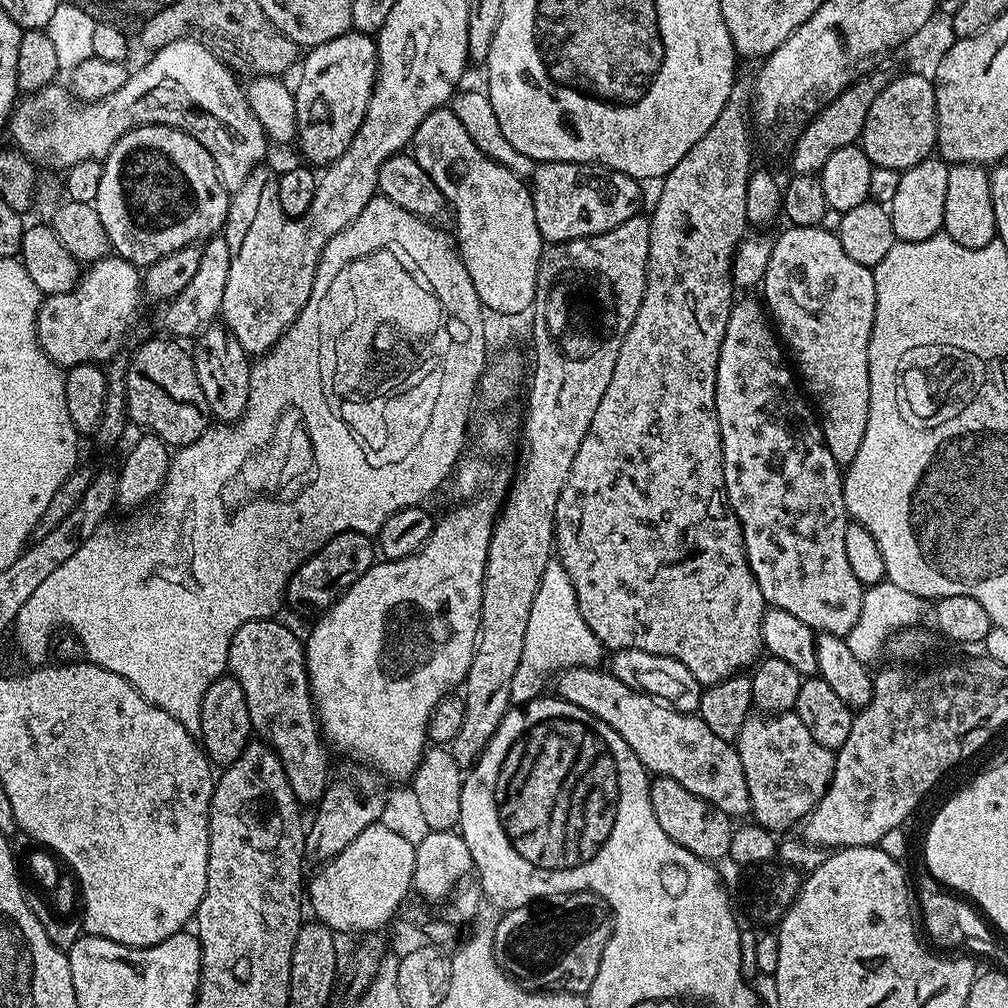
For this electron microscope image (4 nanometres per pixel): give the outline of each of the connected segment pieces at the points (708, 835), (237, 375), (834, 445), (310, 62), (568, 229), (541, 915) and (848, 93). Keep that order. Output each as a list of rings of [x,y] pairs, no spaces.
[[[656,776],[651,781],[650,804],[654,806],[654,818],[658,818],[658,826],[662,826],[662,830],[666,830],[666,834],[670,834],[678,846],[709,862],[720,862],[720,859],[727,857],[734,829],[733,817],[698,798],[698,794],[690,794],[690,790],[678,786],[678,782],[669,776]]]
[[[216,326],[205,331],[200,337],[200,345],[193,347],[195,374],[201,383],[202,394],[206,395],[209,413],[221,423],[235,423],[244,414],[249,400],[249,378],[251,359],[249,353],[231,336]]]
[[[821,226],[786,228],[780,237],[772,240],[770,262],[766,262],[766,274],[762,281],[762,300],[779,339],[786,345],[791,359],[792,356],[796,359],[794,368],[799,383],[818,413],[820,429],[824,431],[824,441],[830,454],[834,454],[834,462],[847,466],[854,462],[858,449],[862,447],[866,418],[870,414],[868,343],[876,305],[872,269],[854,262],[854,258],[842,250],[842,242],[835,231]]]
[[[355,30],[342,34],[338,38],[330,38],[330,42],[322,42],[316,48],[311,49],[307,53],[308,57],[303,57],[302,67],[299,69],[300,81],[294,84],[294,95],[296,100],[296,136],[295,143],[300,143],[300,152],[305,156],[307,163],[312,166],[316,164],[332,164],[341,159],[346,150],[346,146],[350,146],[350,142],[354,138],[354,134],[358,130],[358,126],[362,126],[364,121],[364,115],[366,114],[366,106],[370,102],[370,94],[372,93],[372,87],[376,85],[376,41],[367,32],[357,32]]]
[[[546,160],[537,163],[530,177],[530,187],[538,230],[541,232],[542,240],[549,245],[587,236],[597,236],[606,230],[614,230],[614,226],[622,226],[622,222],[634,218],[641,211],[641,181],[616,172],[613,168],[601,168],[599,164],[571,164],[570,162]]]
[[[567,892],[521,908],[507,909],[500,917],[492,945],[500,969],[529,992],[587,994],[590,986],[594,986],[602,962],[602,950],[606,950],[606,942],[610,942],[611,937],[612,911],[608,903],[593,892]]]
[[[868,74],[857,80],[849,88],[845,88],[842,94],[838,94],[838,98],[831,100],[817,116],[812,117],[790,149],[793,173],[819,173],[826,158],[830,158],[830,154],[835,154],[837,150],[859,141],[862,130],[866,126],[866,114],[874,98],[878,98],[885,85],[883,79],[875,80],[874,77],[875,75]]]

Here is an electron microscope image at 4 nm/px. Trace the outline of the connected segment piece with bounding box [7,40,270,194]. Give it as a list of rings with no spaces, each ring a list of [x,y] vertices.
[[[196,40],[170,42],[153,51],[149,64],[133,71],[128,80],[114,94],[102,100],[76,102],[73,106],[68,100],[60,100],[59,83],[53,82],[37,92],[29,92],[17,99],[9,119],[7,131],[12,132],[11,143],[23,152],[33,164],[44,168],[60,168],[67,170],[78,162],[87,160],[103,161],[110,154],[114,145],[132,128],[140,128],[144,124],[161,124],[182,130],[190,134],[214,158],[214,166],[218,170],[218,178],[222,186],[230,194],[237,192],[250,178],[257,166],[265,163],[264,155],[270,147],[270,139],[258,118],[251,110],[245,89],[240,88],[237,73],[219,59],[204,43]]]

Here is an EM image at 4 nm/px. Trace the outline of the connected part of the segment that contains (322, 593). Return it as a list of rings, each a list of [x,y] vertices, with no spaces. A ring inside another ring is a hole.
[[[343,532],[330,538],[326,546],[302,562],[302,566],[298,566],[298,570],[288,579],[287,607],[316,608],[315,610],[329,608],[345,590],[358,582],[358,578],[362,578],[362,574],[366,574],[366,570],[372,568],[372,552],[374,556],[373,537],[363,532]]]

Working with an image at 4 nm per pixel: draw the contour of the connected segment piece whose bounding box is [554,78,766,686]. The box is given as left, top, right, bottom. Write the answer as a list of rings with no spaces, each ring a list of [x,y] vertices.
[[[744,78],[737,79],[736,85],[730,90],[728,104],[722,110],[722,114],[718,114],[718,122],[714,122],[714,126],[710,126],[710,130],[706,130],[706,134],[702,134],[702,138],[698,138],[694,146],[690,146],[686,158],[682,158],[682,162],[678,162],[678,166],[674,166],[674,170],[670,170],[670,174],[663,177],[659,185],[660,197],[656,200],[656,209],[650,212],[648,222],[650,254],[642,306],[638,306],[638,314],[634,314],[634,322],[630,330],[626,330],[626,338],[622,338],[622,350],[618,350],[618,362],[614,362],[614,374],[610,374],[610,386],[606,386],[606,394],[602,394],[602,402],[598,402],[598,410],[590,422],[590,430],[586,438],[582,438],[582,446],[578,446],[574,466],[570,466],[570,476],[562,486],[562,494],[558,494],[556,511],[555,555],[574,586],[574,594],[578,598],[578,610],[582,610],[582,618],[586,618],[586,626],[594,630],[594,634],[605,649],[633,648],[646,650],[646,654],[662,654],[666,658],[674,658],[682,662],[682,666],[686,666],[686,670],[690,670],[690,674],[694,674],[694,678],[698,678],[702,686],[721,683],[751,669],[761,659],[764,642],[762,638],[762,618],[766,607],[764,595],[762,590],[758,590],[754,570],[750,570],[740,520],[734,514],[728,496],[724,492],[726,490],[724,455],[716,409],[718,358],[722,350],[722,338],[726,338],[726,322],[730,322],[730,310],[734,303],[732,255],[736,253],[736,247],[740,245],[750,228],[746,214],[746,186],[754,168],[752,165],[754,128],[750,123],[749,108],[753,95],[753,85],[749,81],[747,84]]]

